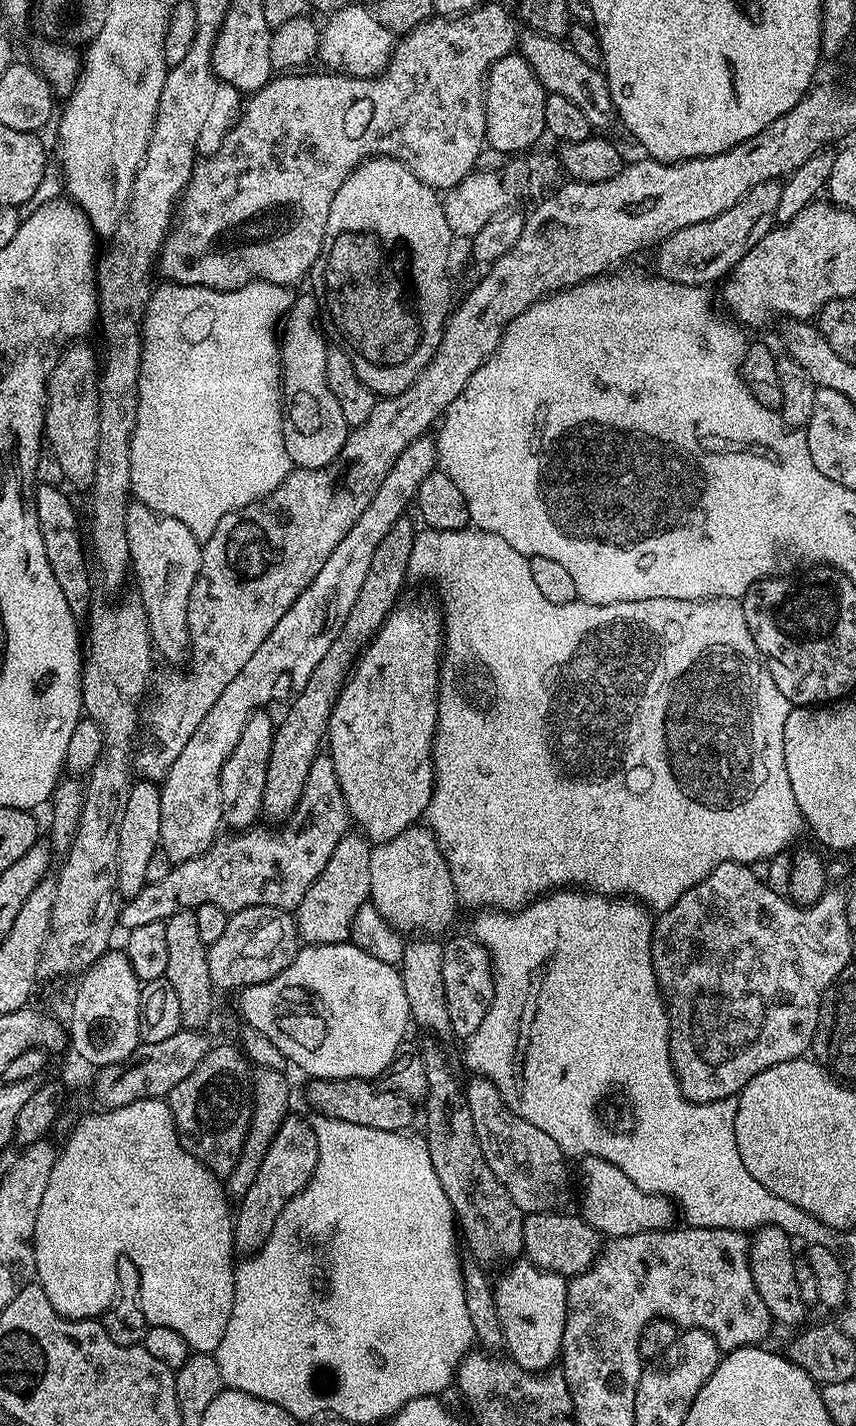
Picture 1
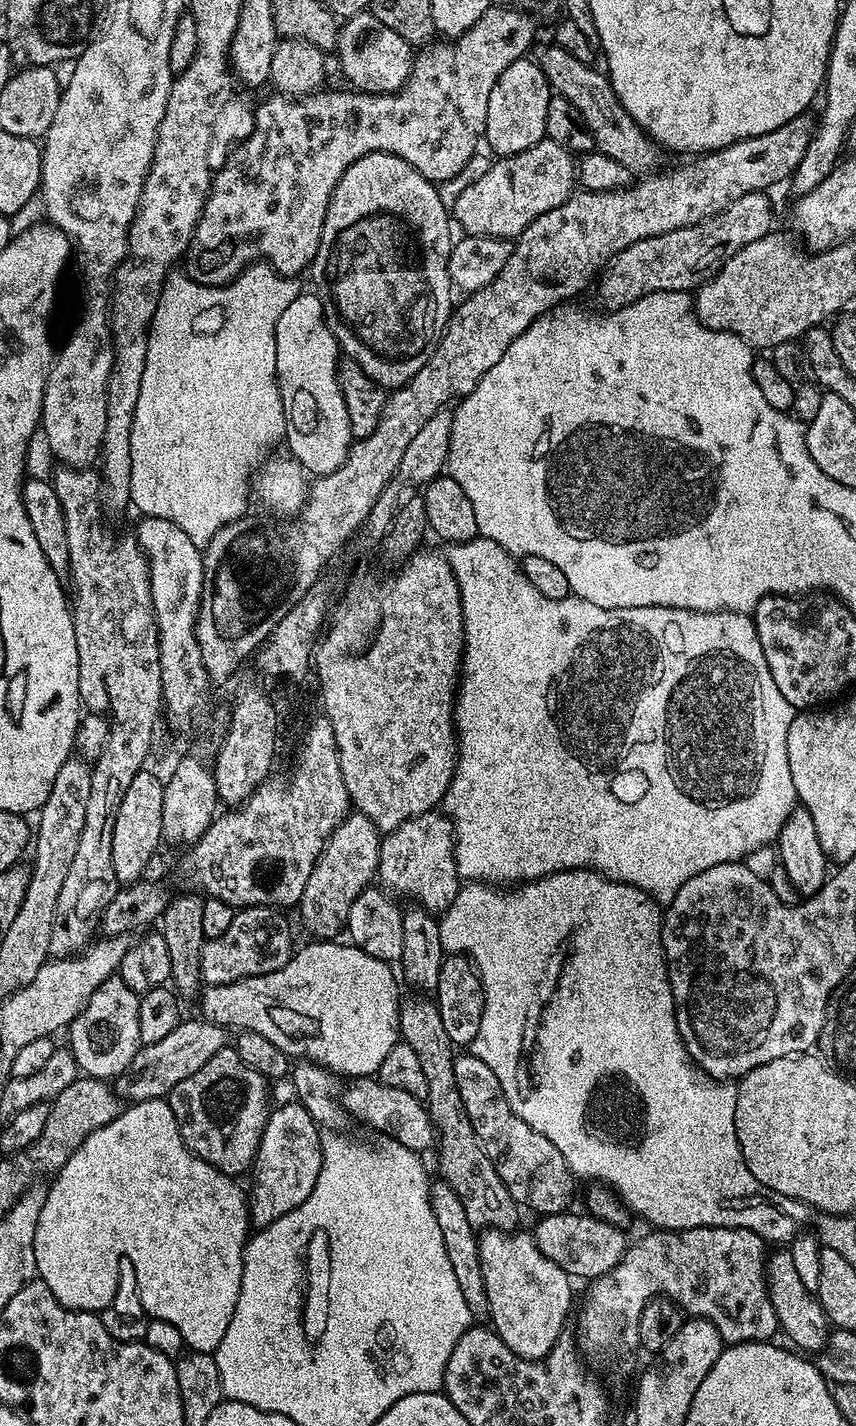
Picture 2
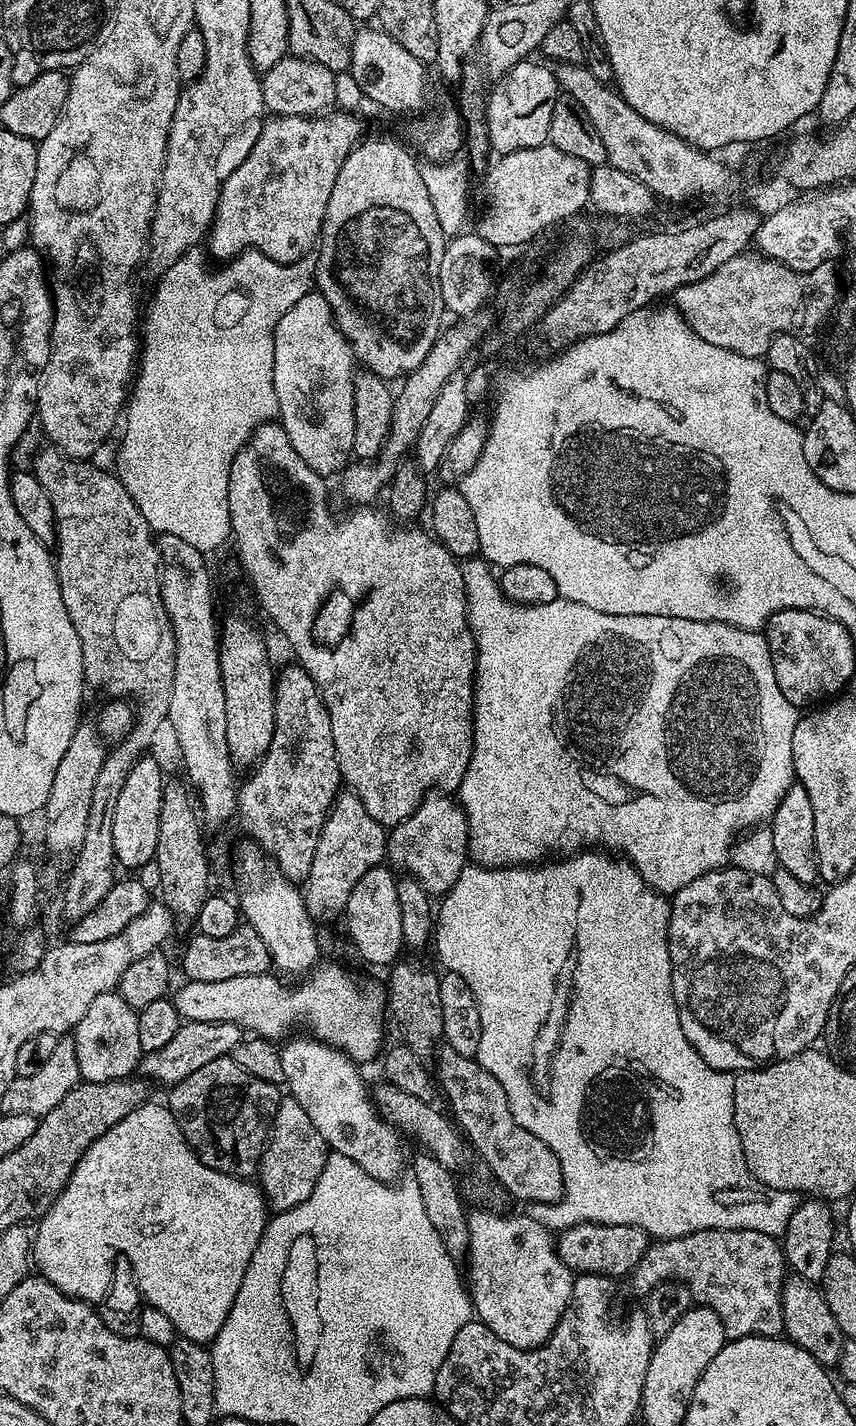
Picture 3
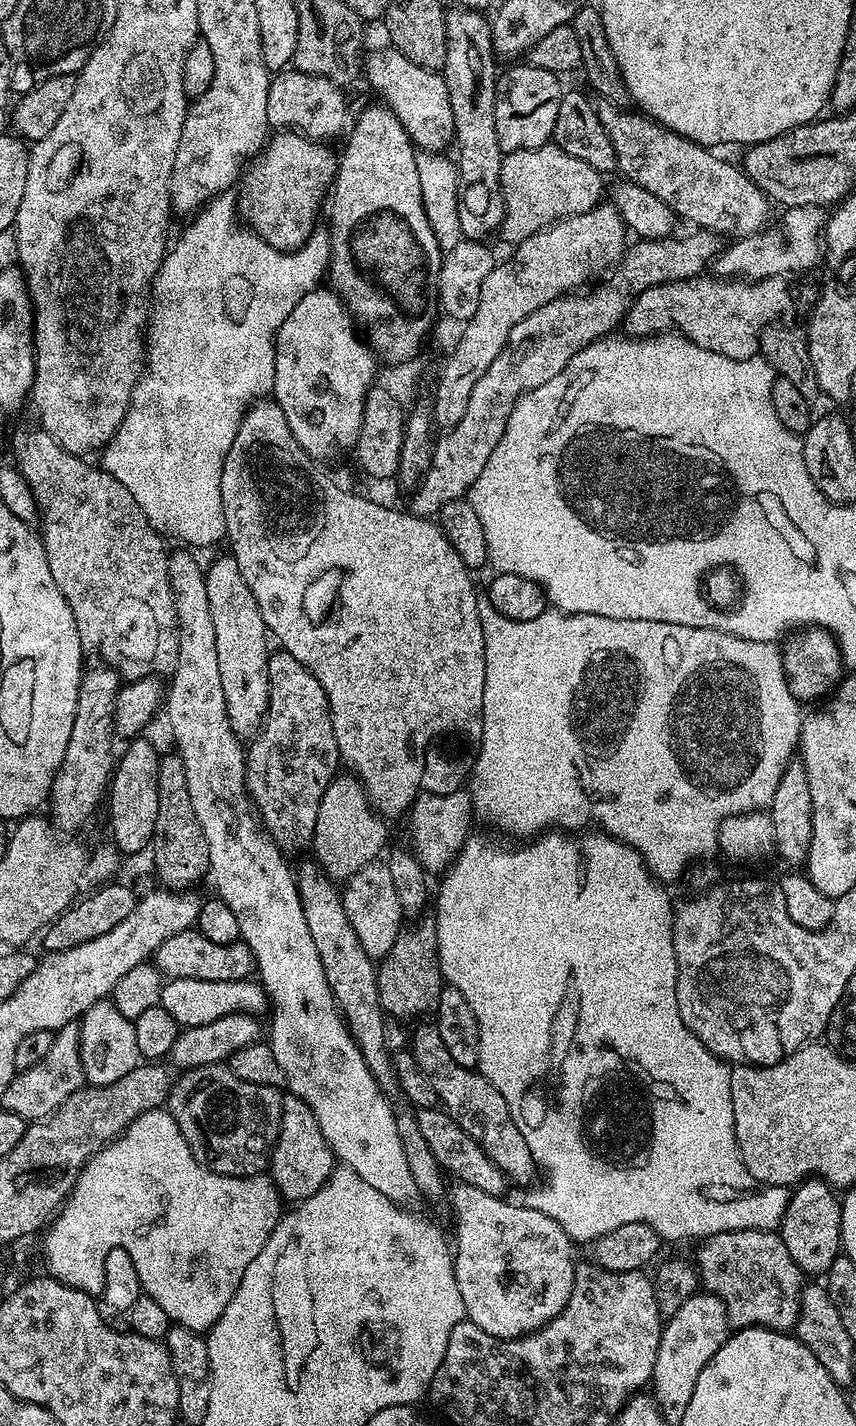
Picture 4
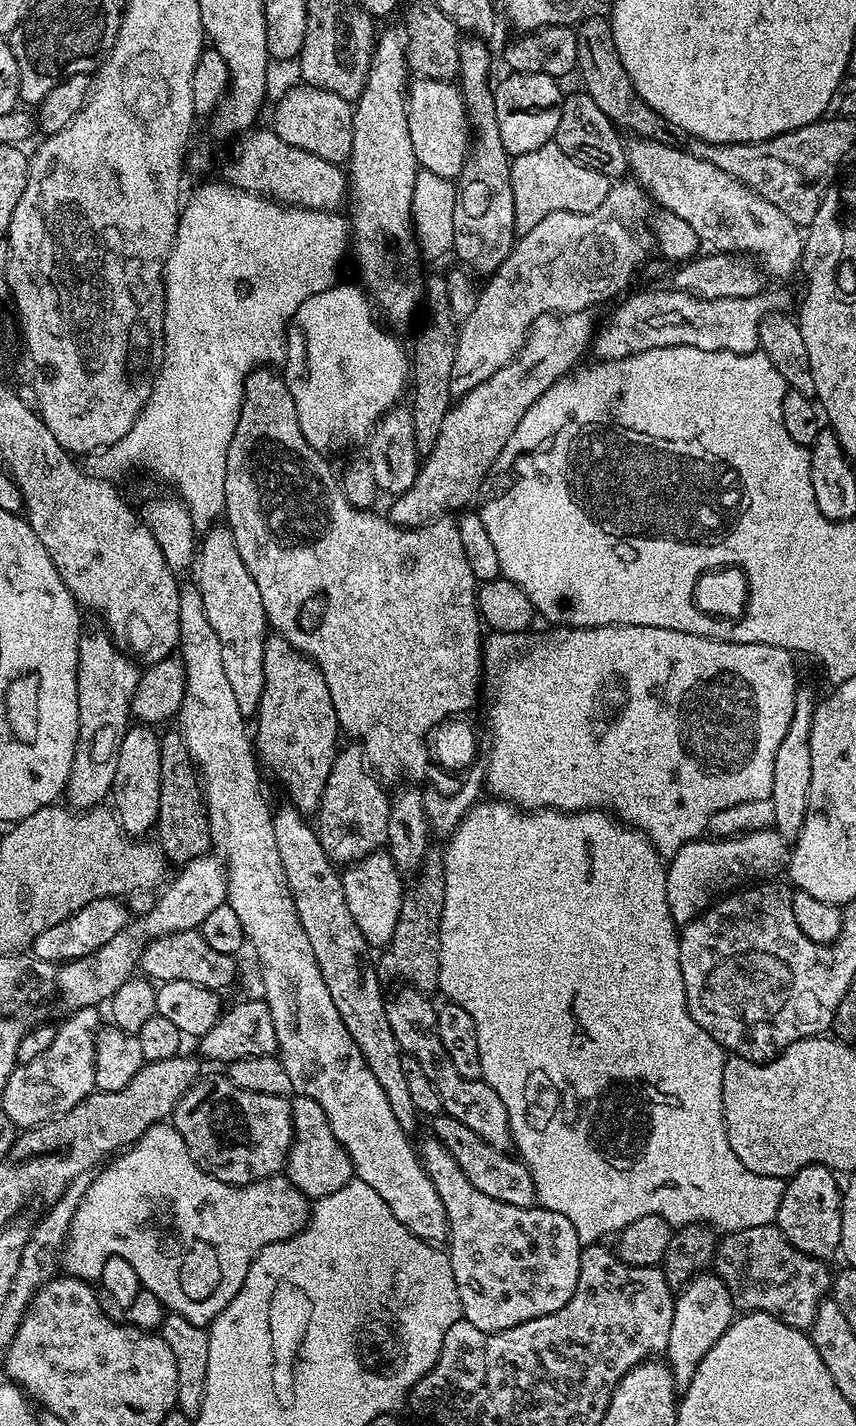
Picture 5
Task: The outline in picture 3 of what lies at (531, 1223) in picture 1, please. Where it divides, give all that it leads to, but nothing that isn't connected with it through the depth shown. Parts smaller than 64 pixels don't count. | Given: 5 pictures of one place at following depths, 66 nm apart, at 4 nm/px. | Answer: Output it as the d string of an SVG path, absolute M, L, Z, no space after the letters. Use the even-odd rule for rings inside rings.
M576 1224L565 1228L556 1240L556 1252L576 1274L598 1274L613 1278L627 1277L642 1262L650 1237L638 1226L629 1224Z

